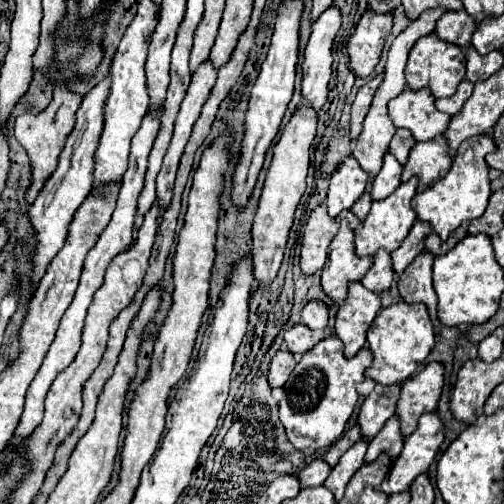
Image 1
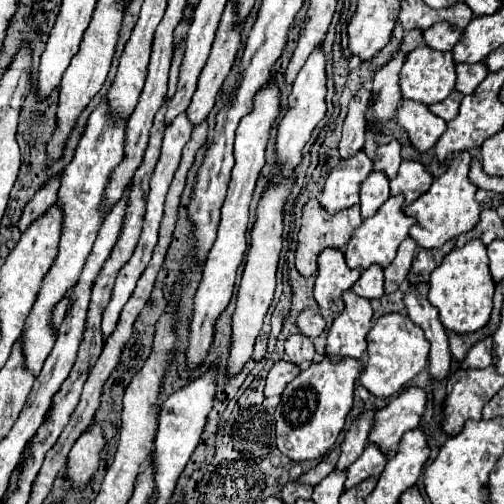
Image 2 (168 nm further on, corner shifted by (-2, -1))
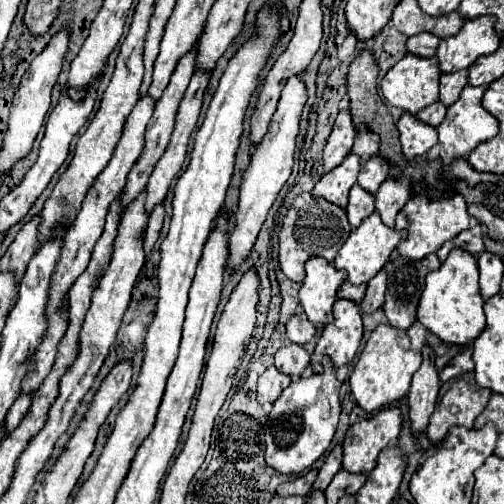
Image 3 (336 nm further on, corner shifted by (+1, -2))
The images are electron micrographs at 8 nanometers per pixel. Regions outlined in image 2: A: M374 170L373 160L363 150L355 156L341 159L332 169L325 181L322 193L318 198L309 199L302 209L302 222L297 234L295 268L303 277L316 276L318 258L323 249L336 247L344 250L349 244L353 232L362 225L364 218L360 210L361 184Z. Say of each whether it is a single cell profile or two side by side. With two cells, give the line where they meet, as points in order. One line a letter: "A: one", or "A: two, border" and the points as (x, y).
A: two, border (318, 198), (319, 203), (329, 213), (336, 213), (353, 204), (359, 204)

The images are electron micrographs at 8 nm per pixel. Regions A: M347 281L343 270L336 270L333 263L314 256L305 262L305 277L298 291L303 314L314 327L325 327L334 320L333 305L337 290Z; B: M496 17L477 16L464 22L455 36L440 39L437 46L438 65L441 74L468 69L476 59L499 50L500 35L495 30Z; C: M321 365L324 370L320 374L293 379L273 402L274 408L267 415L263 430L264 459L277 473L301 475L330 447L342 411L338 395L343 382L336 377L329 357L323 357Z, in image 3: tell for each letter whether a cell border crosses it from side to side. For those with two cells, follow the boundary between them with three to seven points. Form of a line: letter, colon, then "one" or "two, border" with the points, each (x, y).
A: one
B: one
C: one

